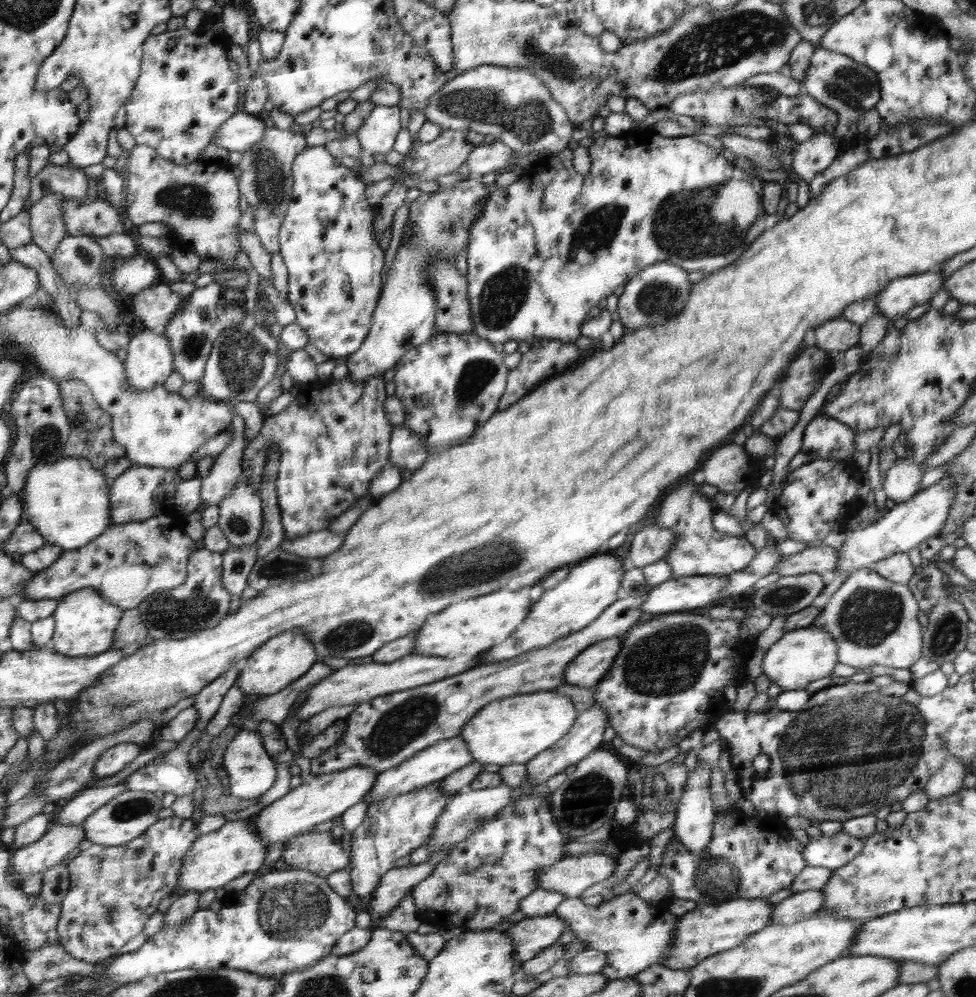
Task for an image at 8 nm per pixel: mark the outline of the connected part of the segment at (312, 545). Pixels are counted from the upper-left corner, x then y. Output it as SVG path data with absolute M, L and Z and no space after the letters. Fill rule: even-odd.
M327 528L315 533L308 533L298 540L284 539L279 548L285 553L300 557L321 559L336 550L340 550L345 533L329 531Z

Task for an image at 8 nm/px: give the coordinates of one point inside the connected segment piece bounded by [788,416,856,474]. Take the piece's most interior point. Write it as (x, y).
(825, 438)

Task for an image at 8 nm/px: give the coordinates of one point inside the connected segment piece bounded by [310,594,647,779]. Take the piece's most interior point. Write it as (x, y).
(383, 733)

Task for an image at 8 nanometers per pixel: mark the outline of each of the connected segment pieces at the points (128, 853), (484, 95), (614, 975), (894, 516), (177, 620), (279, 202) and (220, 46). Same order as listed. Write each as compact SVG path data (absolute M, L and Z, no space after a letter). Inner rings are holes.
M173 815L126 845L93 844L70 859L66 863L70 890L60 903L64 906L60 934L64 934L65 952L82 962L102 963L142 933L145 923L158 912L160 901L176 889L184 856L199 835L192 818Z
M480 66L478 69L473 69L463 74L458 74L452 80L448 80L442 89L434 93L429 99L427 107L425 108L426 118L428 121L439 124L444 130L473 130L474 132L479 132L480 134L492 134L498 141L502 141L506 146L512 148L516 154L534 152L541 158L550 155L556 155L562 153L562 150L568 146L568 140L572 138L572 124L571 120L566 118L564 114L564 108L559 102L556 102L552 98L551 91L548 90L547 85L536 76L532 74L530 70L512 70L512 68L500 68L500 66Z
M632 892L615 896L599 906L586 906L580 897L566 897L554 913L568 923L568 929L576 939L584 941L588 949L608 955L608 964L601 972L610 981L631 978L666 960L670 956L669 946L674 942L674 930L679 920L669 911L659 913Z
M950 476L943 478L925 490L920 490L906 502L897 503L892 509L885 510L878 521L862 530L847 531L844 544L838 550L838 566L834 572L857 571L868 567L895 553L908 553L917 548L929 536L938 532L948 516L950 507L956 500L956 481Z
M198 549L196 553L191 555L187 580L182 585L174 589L159 590L137 606L140 618L142 618L142 622L147 628L147 634L153 639L176 640L218 625L227 616L230 608L230 593L223 587L223 582L223 554L206 549Z
M268 124L263 139L241 152L242 159L237 165L240 177L238 188L254 210L255 233L261 240L262 246L270 253L279 250L279 228L291 203L293 185L291 164L306 146L305 138L300 133L280 130Z
M206 18L205 22L194 31L190 31L186 29L186 27L180 30L170 31L165 28L160 28L151 34L143 44L143 60L138 84L135 86L134 92L131 93L130 100L128 100L125 105L126 123L124 128L135 138L135 143L155 147L155 150L160 153L162 158L168 159L170 162L175 162L177 165L190 165L198 162L206 164L203 159L200 158L200 154L202 154L206 146L210 146L210 143L214 143L215 134L222 128L222 124L232 118L234 112L238 112L238 100L240 100L242 92L240 92L240 88L238 88L238 76L230 70L228 58L226 58L226 50L232 46L232 42L230 42L228 36L224 34L222 24L215 20L216 18ZM170 40L177 41L175 42L175 47L167 49L166 45Z

